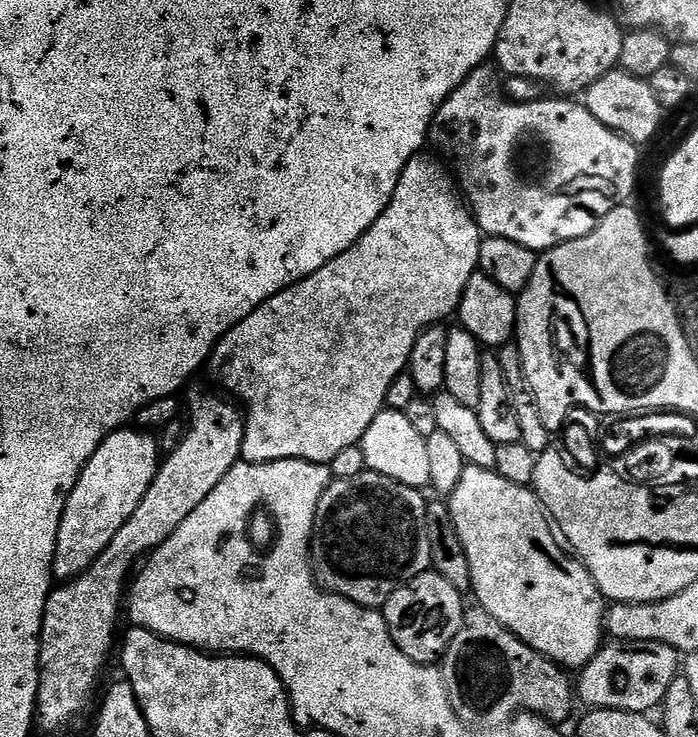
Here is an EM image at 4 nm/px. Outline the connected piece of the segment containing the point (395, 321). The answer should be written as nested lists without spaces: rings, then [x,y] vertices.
[[[418,154],[413,160],[406,162],[406,170],[402,170],[402,178],[398,178],[394,198],[388,203],[384,213],[376,219],[374,226],[370,226],[370,230],[366,230],[366,234],[362,234],[362,238],[358,238],[358,242],[354,242],[350,250],[338,254],[338,258],[326,262],[322,270],[314,270],[314,274],[302,278],[302,282],[284,288],[278,294],[274,294],[274,298],[262,302],[258,310],[254,310],[242,322],[238,322],[238,326],[231,328],[216,343],[216,349],[210,357],[211,367],[216,367],[216,376],[225,388],[223,391],[233,392],[228,394],[235,397],[246,409],[244,441],[240,454],[247,463],[269,464],[272,460],[305,460],[315,464],[331,465],[333,458],[342,450],[346,450],[346,446],[360,444],[366,430],[370,430],[370,422],[374,422],[374,418],[378,418],[378,414],[385,411],[386,390],[390,390],[390,382],[394,382],[398,374],[406,371],[410,350],[414,350],[414,342],[418,342],[420,335],[432,325],[447,321],[447,316],[451,312],[453,315],[459,309],[462,290],[466,290],[466,282],[470,282],[470,278],[480,267],[482,233],[469,205],[458,191],[453,173],[449,169],[448,173],[434,157],[424,155]]]

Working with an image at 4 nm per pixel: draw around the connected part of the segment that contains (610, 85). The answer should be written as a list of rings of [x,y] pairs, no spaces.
[[[623,70],[607,72],[583,93],[582,103],[590,110],[590,114],[594,114],[594,118],[598,118],[598,122],[602,122],[602,126],[625,136],[637,146],[650,143],[660,128],[662,109],[651,83],[643,76]]]

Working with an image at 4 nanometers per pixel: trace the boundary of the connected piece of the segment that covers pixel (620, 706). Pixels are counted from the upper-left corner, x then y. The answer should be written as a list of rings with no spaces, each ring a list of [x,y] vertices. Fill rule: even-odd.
[[[608,642],[601,647],[596,656],[579,673],[578,696],[588,703],[589,709],[609,708],[610,710],[626,710],[627,712],[651,713],[651,708],[659,709],[666,698],[666,690],[670,690],[670,682],[681,671],[682,656],[675,648],[662,642]]]

